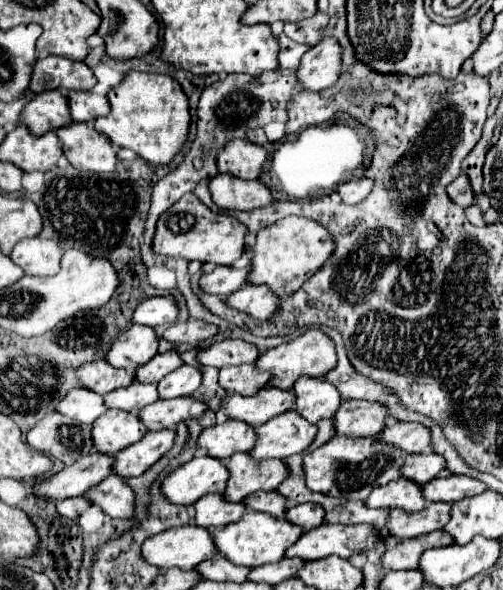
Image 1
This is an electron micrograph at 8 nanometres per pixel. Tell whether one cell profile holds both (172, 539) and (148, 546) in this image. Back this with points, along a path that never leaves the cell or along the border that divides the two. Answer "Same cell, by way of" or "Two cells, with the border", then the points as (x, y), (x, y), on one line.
Same cell, by way of (160, 543)

